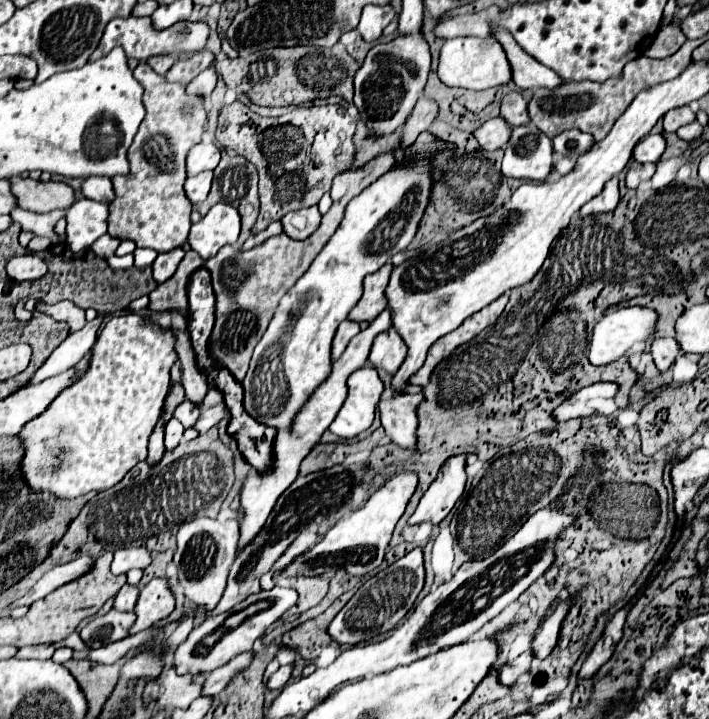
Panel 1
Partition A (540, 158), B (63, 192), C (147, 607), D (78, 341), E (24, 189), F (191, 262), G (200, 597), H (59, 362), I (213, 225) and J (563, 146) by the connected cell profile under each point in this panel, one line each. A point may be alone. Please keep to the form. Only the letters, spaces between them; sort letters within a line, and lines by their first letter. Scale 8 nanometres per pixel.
A
B E
C
D H
F
G
I
J

